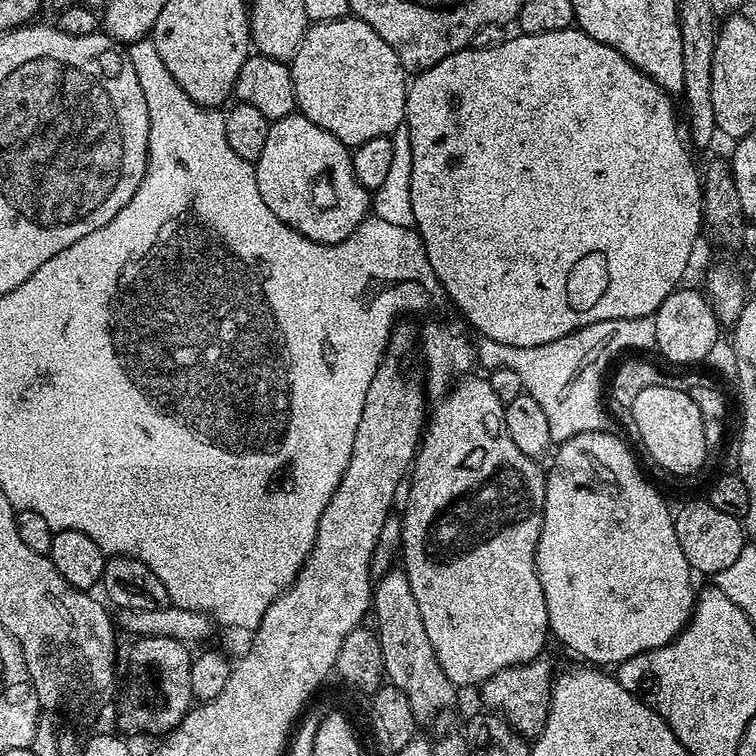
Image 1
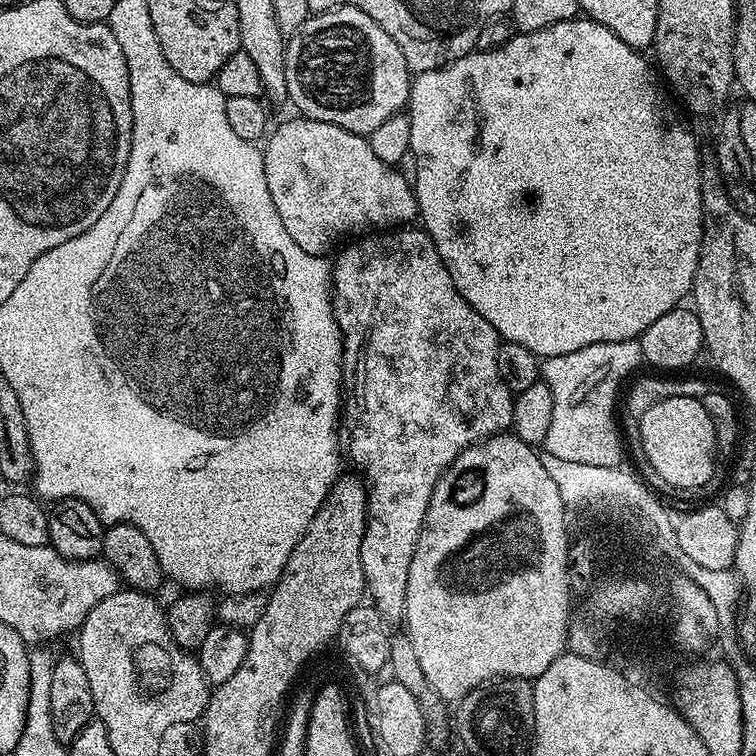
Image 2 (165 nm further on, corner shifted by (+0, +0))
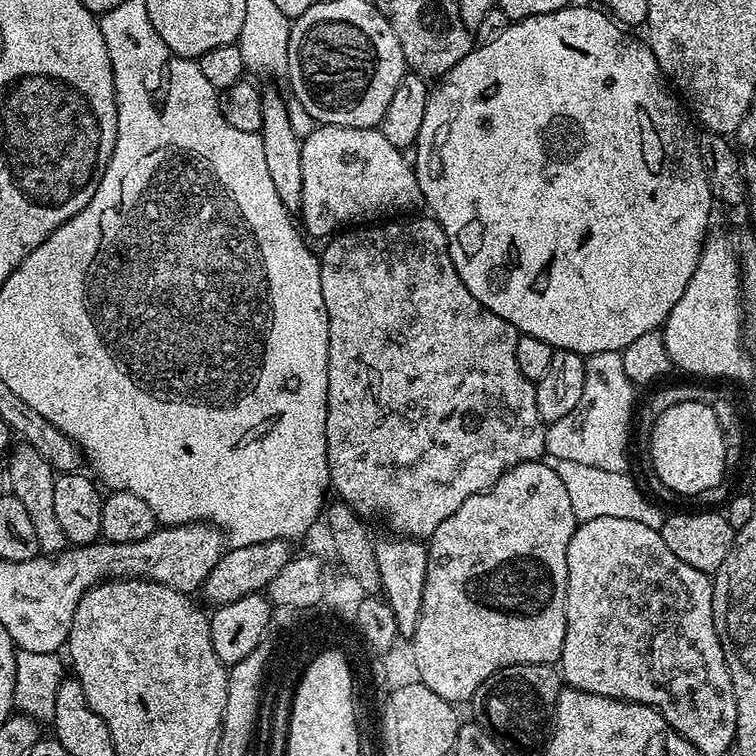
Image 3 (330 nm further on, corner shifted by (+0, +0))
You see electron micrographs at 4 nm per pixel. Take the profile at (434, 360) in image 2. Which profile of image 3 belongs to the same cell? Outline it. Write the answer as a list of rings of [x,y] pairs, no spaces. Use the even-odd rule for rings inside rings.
[[[423,214],[413,215],[411,218],[392,218],[387,222],[372,222],[367,226],[352,226],[347,230],[341,231],[339,234],[333,235],[327,241],[328,244],[324,248],[324,253],[319,253],[320,262],[320,281],[322,282],[322,298],[326,302],[326,314],[328,315],[328,409],[326,410],[326,450],[328,451],[328,478],[330,488],[333,493],[337,492],[339,499],[343,503],[349,504],[356,513],[362,518],[368,516],[381,516],[386,523],[389,524],[393,533],[407,536],[409,538],[430,538],[434,534],[434,530],[438,530],[438,526],[442,526],[442,522],[446,522],[446,518],[450,518],[450,514],[454,514],[454,510],[458,510],[458,506],[462,506],[462,502],[466,502],[466,498],[470,498],[479,492],[485,492],[487,488],[494,482],[498,482],[498,478],[502,478],[502,474],[509,472],[514,466],[518,466],[522,462],[530,462],[531,460],[540,460],[544,456],[544,434],[546,425],[538,414],[538,398],[536,397],[536,385],[533,381],[526,378],[526,374],[522,374],[522,370],[518,370],[518,338],[521,333],[517,332],[514,326],[510,326],[510,322],[506,322],[506,318],[498,318],[498,314],[494,314],[490,310],[486,310],[486,306],[482,306],[482,302],[478,302],[478,298],[474,298],[474,294],[470,294],[470,290],[466,290],[466,285],[462,283],[462,278],[458,278],[458,270],[454,270],[454,262],[448,253],[448,239],[442,230],[442,226],[438,221],[433,220],[431,215]]]

